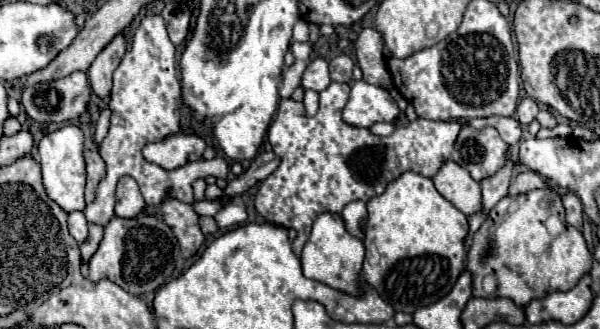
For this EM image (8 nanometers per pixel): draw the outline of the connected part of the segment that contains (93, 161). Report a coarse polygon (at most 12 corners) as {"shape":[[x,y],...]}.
{"shape":[[84,149],[86,203],[94,199],[104,177],[104,161],[94,149]]}

